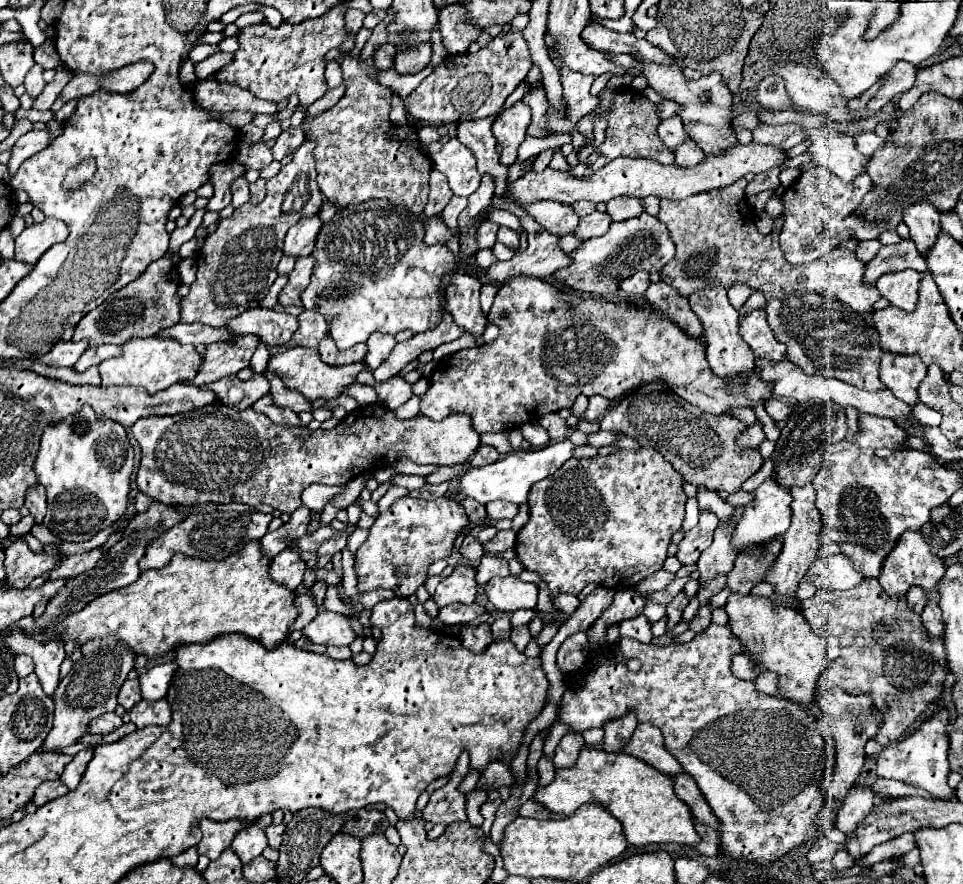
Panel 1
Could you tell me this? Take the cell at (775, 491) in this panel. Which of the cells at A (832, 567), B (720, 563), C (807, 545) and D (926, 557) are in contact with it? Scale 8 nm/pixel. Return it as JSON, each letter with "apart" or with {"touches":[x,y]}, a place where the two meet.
{"A":"apart","B":{"touches":[735,529]},"C":{"touches":[790,511]},"D":"apart"}

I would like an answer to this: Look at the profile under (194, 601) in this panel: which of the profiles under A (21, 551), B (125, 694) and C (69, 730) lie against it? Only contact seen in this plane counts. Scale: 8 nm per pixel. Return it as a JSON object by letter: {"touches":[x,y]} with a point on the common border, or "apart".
{"A":"apart","B":"apart","C":{"touches":[114,639]}}

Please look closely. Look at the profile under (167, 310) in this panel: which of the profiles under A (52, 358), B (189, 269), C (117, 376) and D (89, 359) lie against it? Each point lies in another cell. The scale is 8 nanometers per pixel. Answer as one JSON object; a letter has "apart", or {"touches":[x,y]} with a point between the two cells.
{"A":{"touches":[81,340]},"B":{"touches":[177,273]},"C":{"touches":[138,338]},"D":{"touches":[104,344]}}

